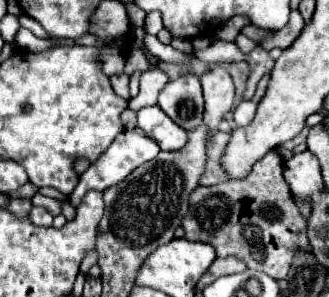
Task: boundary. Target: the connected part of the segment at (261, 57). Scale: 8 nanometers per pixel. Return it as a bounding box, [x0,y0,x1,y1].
[245,46,275,100]

